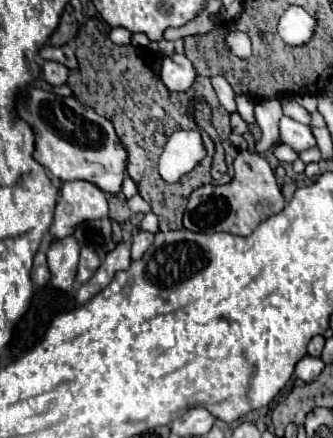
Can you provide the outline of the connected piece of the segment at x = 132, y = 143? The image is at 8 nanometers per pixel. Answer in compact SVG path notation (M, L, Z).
M101 21L87 23L79 29L73 39L77 67L71 71L67 85L73 89L75 97L93 107L101 117L109 119L127 151L127 173L137 183L139 195L151 205L153 213L159 217L159 229L171 231L181 229L181 217L189 199L189 193L205 183L217 183L211 173L211 155L213 147L207 149L207 155L195 169L179 179L179 183L167 183L159 175L159 157L165 149L167 139L179 129L195 129L195 101L203 99L211 107L211 111L221 111L221 103L213 93L213 87L207 77L199 77L197 89L187 93L175 93L165 89L159 71L161 71L161 55L151 49L137 49L133 45L115 45L107 37L107 29L99 27Z

